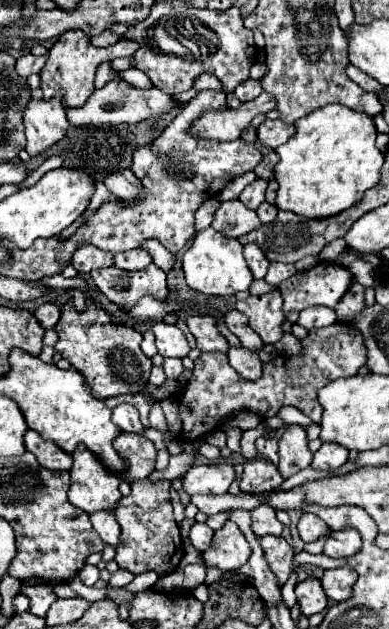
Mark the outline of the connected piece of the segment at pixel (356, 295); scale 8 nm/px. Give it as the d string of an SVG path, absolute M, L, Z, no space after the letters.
M357 281L349 287L349 291L347 291L347 295L343 295L343 299L335 305L335 313L337 313L337 321L339 323L343 323L343 321L349 321L349 319L353 319L363 307L365 307L365 303L363 303L363 285L359 285Z

